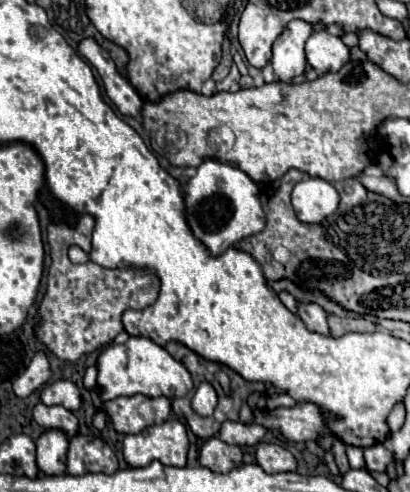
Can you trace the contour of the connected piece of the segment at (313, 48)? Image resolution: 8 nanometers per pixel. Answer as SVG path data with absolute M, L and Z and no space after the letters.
M320 28L306 42L306 58L318 74L338 72L342 64L350 60L350 48L340 36L334 36L326 28Z

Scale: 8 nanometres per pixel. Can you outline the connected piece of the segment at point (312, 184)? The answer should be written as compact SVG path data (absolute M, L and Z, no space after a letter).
M306 178L292 190L294 212L302 222L314 224L330 216L338 208L336 188L322 178Z

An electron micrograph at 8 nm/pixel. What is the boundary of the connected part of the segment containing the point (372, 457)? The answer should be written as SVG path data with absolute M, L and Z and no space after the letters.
M382 444L364 448L364 458L366 458L366 470L378 470L378 472L386 472L388 462L392 462L392 454Z

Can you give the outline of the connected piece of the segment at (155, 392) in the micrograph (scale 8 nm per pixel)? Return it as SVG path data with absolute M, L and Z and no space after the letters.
M130 336L128 342L124 344L106 346L106 350L98 356L96 366L98 366L96 392L102 398L102 402L118 396L136 396L136 394L144 394L148 398L156 396L180 398L194 388L190 372L178 360L174 360L162 346L142 336Z

